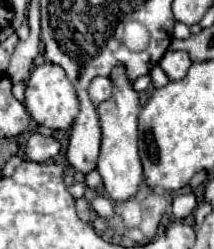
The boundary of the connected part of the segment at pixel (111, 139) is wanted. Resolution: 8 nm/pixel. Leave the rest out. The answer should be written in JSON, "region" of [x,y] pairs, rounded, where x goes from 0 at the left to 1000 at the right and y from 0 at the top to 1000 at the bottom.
{"region":[[[547,269],[519,301],[528,333],[528,390],[453,430],[463,446],[463,486],[472,486],[472,614],[453,647],[453,687],[481,711],[491,767],[509,799],[565,815],[612,791],[631,791],[659,727],[668,727],[668,671],[650,647],[650,606],[640,606],[640,470],[650,470],[650,390],[612,349],[612,325],[584,309],[584,285]]]}

